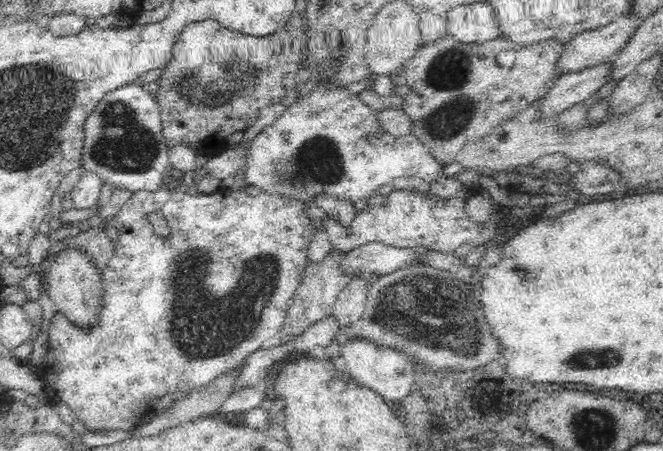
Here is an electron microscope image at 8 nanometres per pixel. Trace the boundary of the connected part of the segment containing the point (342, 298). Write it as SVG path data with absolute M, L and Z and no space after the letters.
M359 274L359 277L351 281L347 287L338 294L332 316L338 319L342 327L350 327L363 316L369 282L368 276Z

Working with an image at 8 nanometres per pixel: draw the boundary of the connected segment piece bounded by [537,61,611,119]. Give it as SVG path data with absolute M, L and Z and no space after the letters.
M607 61L582 68L578 72L561 74L554 81L554 86L541 98L537 117L552 118L593 97L609 81L610 71L611 64Z

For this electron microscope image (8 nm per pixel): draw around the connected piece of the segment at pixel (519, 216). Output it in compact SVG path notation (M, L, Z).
M412 189L393 190L388 196L387 201L383 205L376 207L366 207L359 210L352 224L350 224L350 238L342 238L342 225L328 218L322 220L321 226L328 235L331 248L337 250L349 251L369 242L381 242L386 246L394 248L428 248L429 250L438 250L438 252L455 252L456 248L461 244L471 244L472 248L489 242L496 236L496 227L500 223L500 219L504 214L513 214L514 218L507 222L509 226L513 226L516 222L526 220L526 216L536 214L538 209L534 207L502 207L498 203L493 203L494 214L484 222L478 224L465 211L467 199L461 197L442 198L430 193L422 193L420 191L413 192Z

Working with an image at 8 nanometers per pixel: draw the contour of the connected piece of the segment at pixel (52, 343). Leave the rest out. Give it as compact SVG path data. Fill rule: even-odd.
M220 187L210 194L198 193L196 195L187 193L185 189L180 189L178 192L161 188L156 192L133 192L132 196L113 216L110 224L119 230L119 235L117 239L114 239L114 256L109 260L106 268L101 270L103 307L98 320L91 327L84 329L70 323L70 319L62 312L55 311L48 324L48 351L44 362L46 363L45 381L49 398L66 404L76 414L77 420L82 422L90 432L131 430L140 423L142 416L149 413L152 401L156 398L162 398L166 394L175 394L176 398L183 398L194 389L206 386L214 378L238 367L247 356L260 350L268 338L280 335L281 326L286 318L286 308L290 306L300 284L300 276L307 262L309 242L315 233L313 226L317 222L302 214L302 211L310 204L310 201L302 202L295 198L264 191L251 196L246 191L232 191L226 187ZM151 212L159 212L166 217L168 225L172 228L172 232L166 238L158 236L154 232L147 217Z

